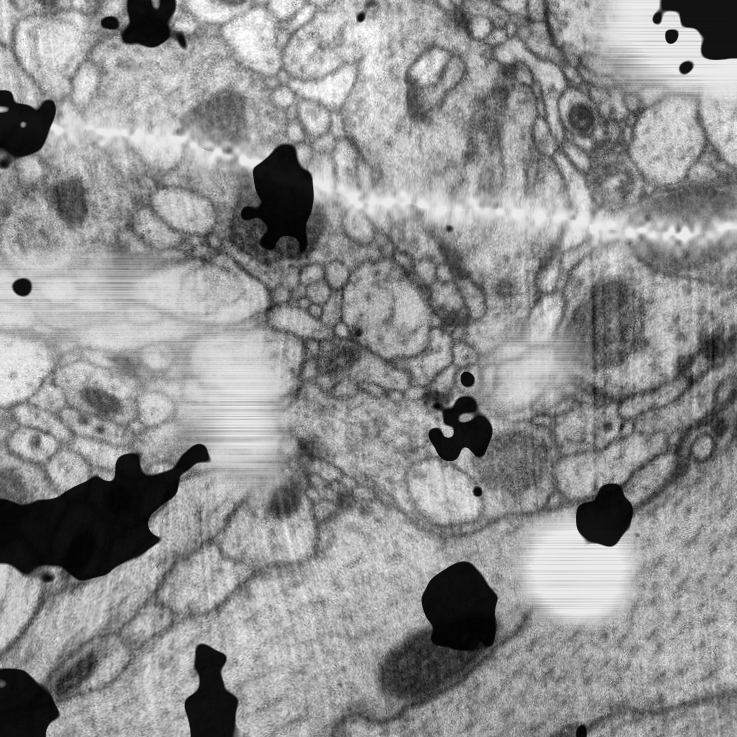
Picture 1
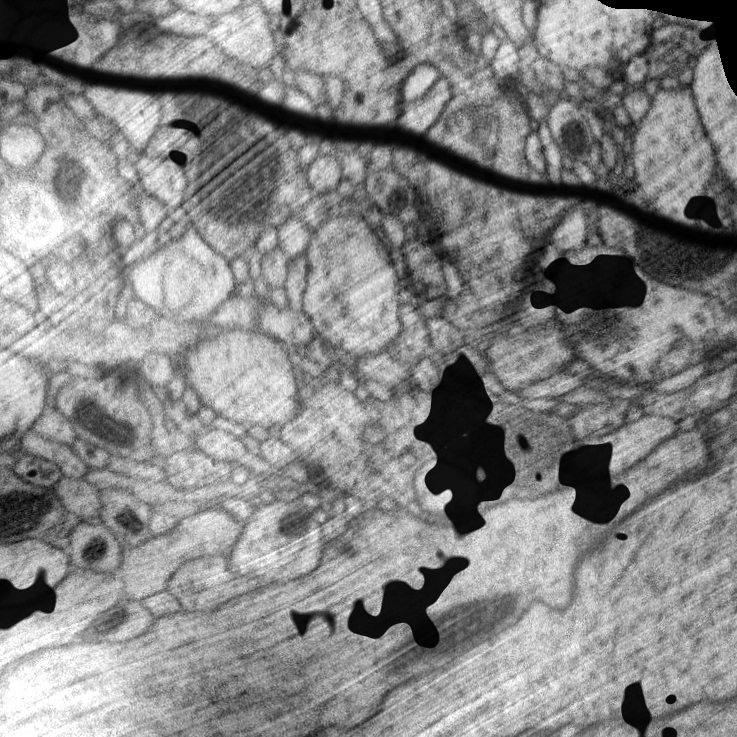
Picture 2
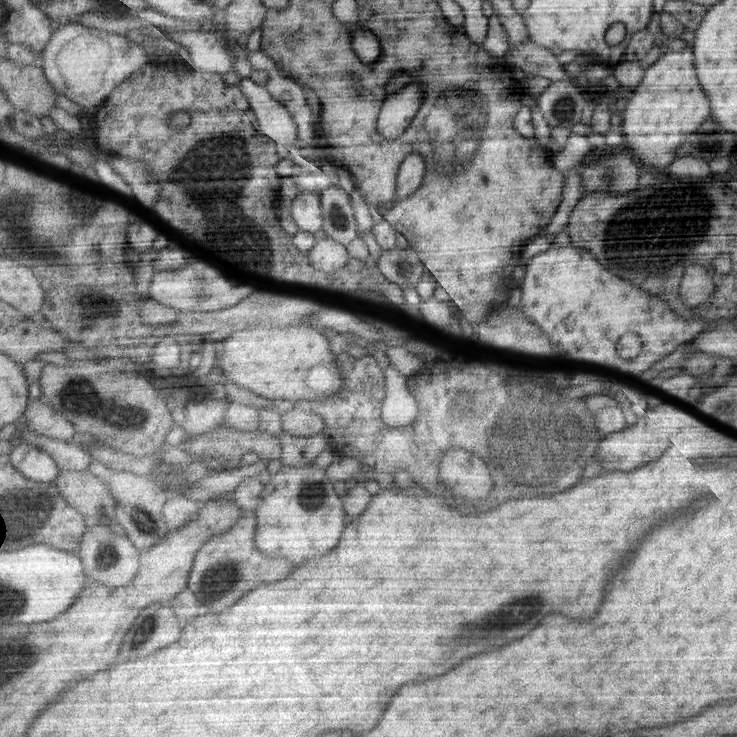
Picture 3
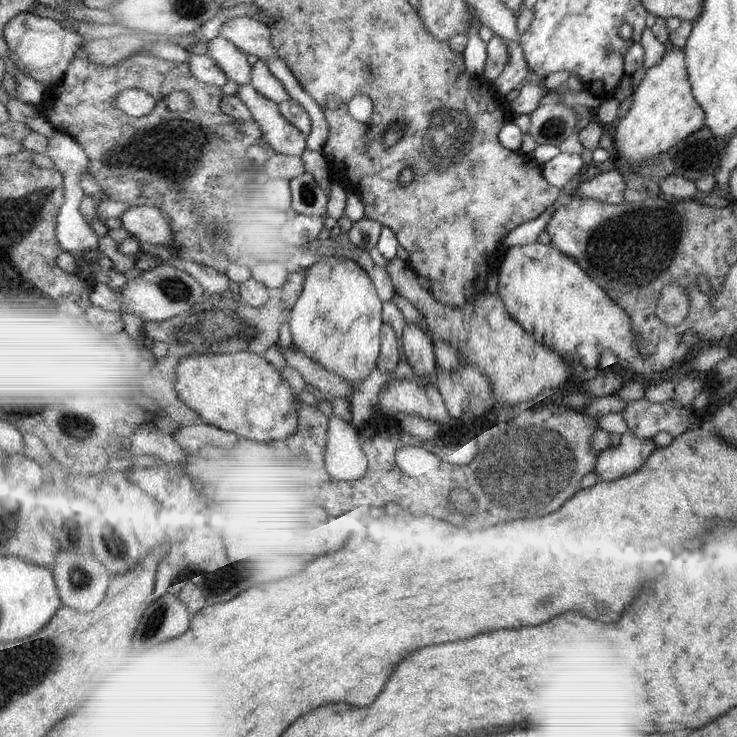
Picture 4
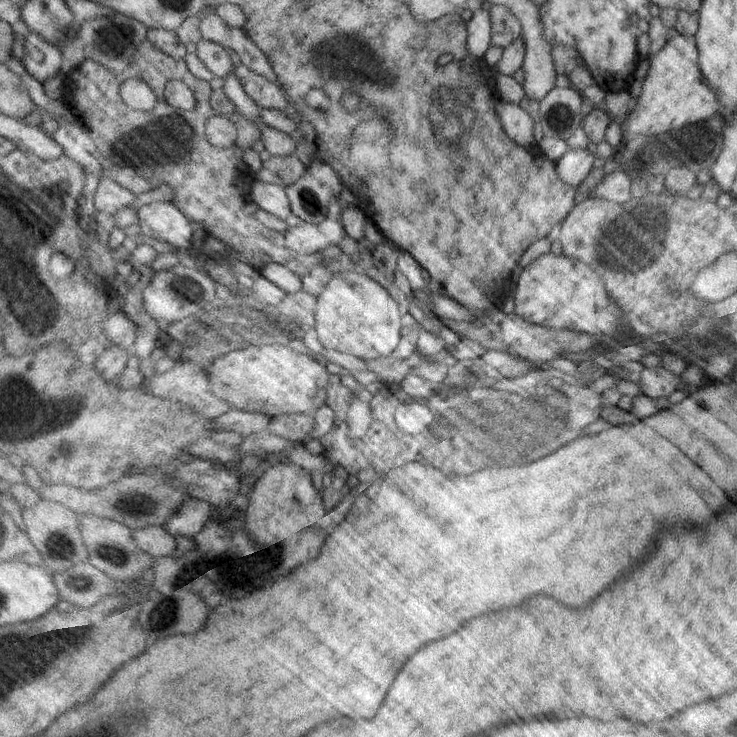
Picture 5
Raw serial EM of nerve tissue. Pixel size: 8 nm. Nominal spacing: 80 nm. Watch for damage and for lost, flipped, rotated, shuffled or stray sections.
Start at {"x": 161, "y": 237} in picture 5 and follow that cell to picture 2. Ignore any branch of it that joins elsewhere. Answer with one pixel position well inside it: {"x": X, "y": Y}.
{"x": 166, "y": 179}

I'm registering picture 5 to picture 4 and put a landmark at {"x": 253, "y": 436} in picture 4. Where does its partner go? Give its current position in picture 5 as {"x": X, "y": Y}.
{"x": 281, "y": 412}

